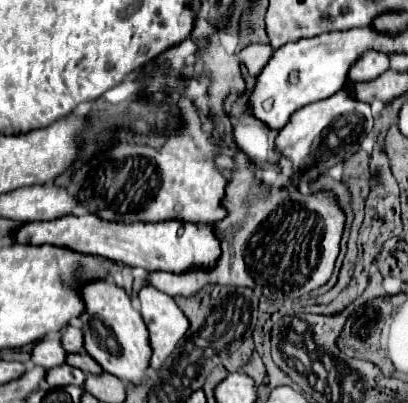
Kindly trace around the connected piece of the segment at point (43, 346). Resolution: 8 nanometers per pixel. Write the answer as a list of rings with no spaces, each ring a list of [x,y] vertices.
[[[61,328],[61,332],[47,332],[39,342],[35,342],[33,350],[31,350],[31,362],[35,366],[43,366],[43,368],[55,368],[55,366],[61,366],[65,362],[65,350],[61,348],[61,334],[64,328]]]

